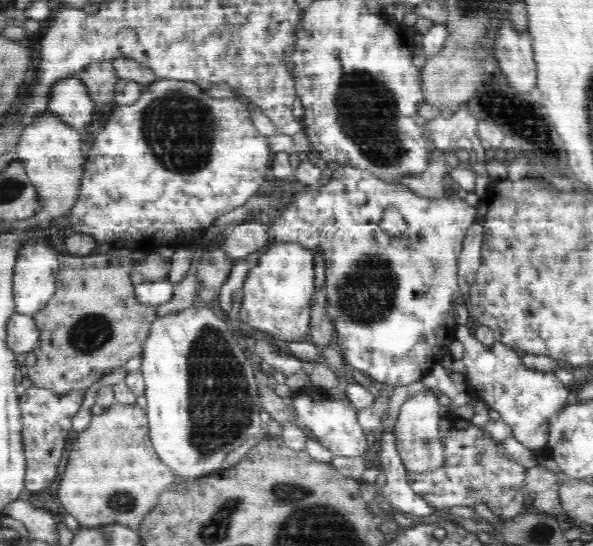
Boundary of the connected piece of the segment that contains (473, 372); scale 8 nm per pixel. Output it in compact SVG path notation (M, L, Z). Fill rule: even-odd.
M458 325L456 337L464 347L462 362L467 371L464 382L471 388L471 398L485 400L511 426L513 438L535 453L542 453L548 445L548 422L566 406L571 388L561 383L554 373L524 366L517 349L497 341L489 347L480 343L470 334L468 326Z

